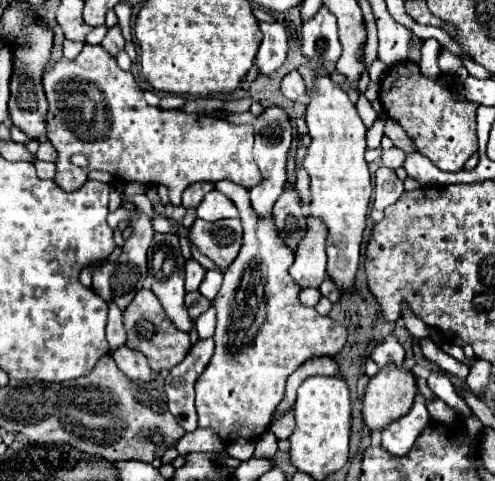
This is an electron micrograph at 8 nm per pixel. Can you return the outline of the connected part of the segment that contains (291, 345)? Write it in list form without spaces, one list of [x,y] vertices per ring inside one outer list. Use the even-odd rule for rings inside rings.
[[[221,180],[215,188],[239,210],[243,246],[235,262],[227,268],[213,302],[217,308],[215,354],[197,380],[195,408],[199,428],[211,428],[221,440],[231,442],[239,436],[255,438],[265,434],[273,422],[273,412],[283,400],[289,374],[311,358],[337,356],[347,342],[347,328],[329,316],[317,314],[315,308],[297,302],[299,286],[289,276],[293,250],[279,236],[273,214],[259,218],[245,186]]]

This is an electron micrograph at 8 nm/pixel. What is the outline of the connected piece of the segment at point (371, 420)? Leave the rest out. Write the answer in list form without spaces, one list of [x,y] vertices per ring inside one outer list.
[[[403,366],[381,368],[367,384],[363,420],[371,430],[383,430],[389,422],[405,416],[417,394],[417,378]]]

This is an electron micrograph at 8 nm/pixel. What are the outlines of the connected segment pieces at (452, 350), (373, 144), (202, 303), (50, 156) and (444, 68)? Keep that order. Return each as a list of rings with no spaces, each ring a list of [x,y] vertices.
[[[444,344],[441,346],[444,352],[454,357],[459,362],[462,362],[464,364],[467,364],[469,366],[472,366],[473,363],[478,359],[476,356],[474,356],[472,359],[467,359],[463,353],[463,350],[459,346],[450,345],[450,344]]]
[[[377,118],[377,120],[375,120],[375,124],[367,130],[367,146],[369,146],[369,148],[379,148],[379,146],[381,146],[383,126],[385,126],[385,120]]]
[[[195,290],[195,292],[187,292],[187,296],[185,296],[185,306],[187,306],[191,318],[195,320],[197,316],[201,316],[201,314],[211,306],[211,302],[209,302],[199,290]]]
[[[41,142],[39,150],[37,150],[37,160],[45,160],[45,162],[55,162],[57,160],[57,152],[53,150],[51,142]]]
[[[441,50],[439,66],[441,66],[441,72],[443,72],[443,74],[455,74],[455,72],[463,66],[463,60],[457,58],[457,56],[453,56],[453,54],[447,52],[447,50]]]

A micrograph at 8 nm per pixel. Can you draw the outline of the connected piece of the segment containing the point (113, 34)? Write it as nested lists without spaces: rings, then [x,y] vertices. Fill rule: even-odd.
[[[119,26],[111,28],[111,30],[107,32],[107,36],[103,38],[103,42],[101,42],[103,50],[109,52],[113,58],[123,50],[123,44],[125,44],[125,40],[123,40],[123,34],[121,34],[121,28],[119,28]]]

